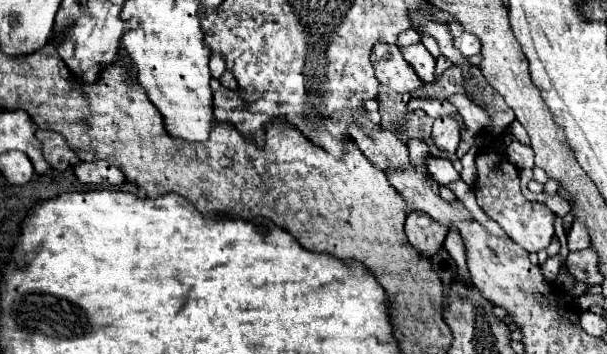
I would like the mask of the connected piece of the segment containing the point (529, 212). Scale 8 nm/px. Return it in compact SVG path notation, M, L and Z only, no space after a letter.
M493 149L483 151L475 159L475 163L477 163L477 181L473 185L473 191L477 197L477 205L487 213L487 217L497 221L499 227L525 251L539 253L541 249L547 249L553 239L553 233L555 233L555 229L553 229L555 217L549 211L549 207L545 207L543 203L527 201L521 195L517 167L511 161L507 161L507 157L503 153L497 153Z

